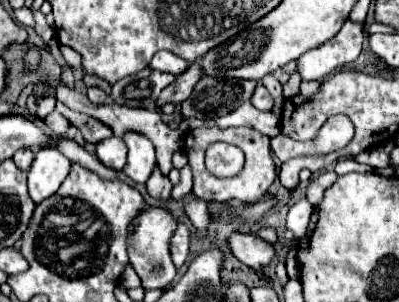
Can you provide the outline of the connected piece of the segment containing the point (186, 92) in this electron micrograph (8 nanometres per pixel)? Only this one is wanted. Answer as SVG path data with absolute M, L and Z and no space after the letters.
M196 61L192 63L182 75L176 77L176 81L172 85L168 85L162 95L158 97L156 105L164 105L164 103L174 103L174 105L180 105L182 101L186 101L194 89L194 85L202 79L202 65Z

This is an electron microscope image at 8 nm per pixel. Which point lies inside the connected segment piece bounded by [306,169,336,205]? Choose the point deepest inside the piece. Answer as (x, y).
(317, 186)

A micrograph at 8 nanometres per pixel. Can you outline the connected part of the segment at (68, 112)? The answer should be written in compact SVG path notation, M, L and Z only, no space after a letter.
M58 103L56 105L56 111L62 113L72 125L78 127L78 131L82 133L82 137L88 141L88 143L98 143L102 139L108 139L112 135L112 129L104 123L100 123L98 119L92 119L92 117L86 117L82 113L76 113L72 109L68 109L66 105Z

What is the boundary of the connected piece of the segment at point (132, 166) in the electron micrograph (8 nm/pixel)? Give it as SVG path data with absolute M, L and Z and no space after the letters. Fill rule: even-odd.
M126 133L126 137L122 139L128 147L128 163L122 171L136 183L146 183L152 169L156 167L154 145L148 137L142 137L140 133Z

